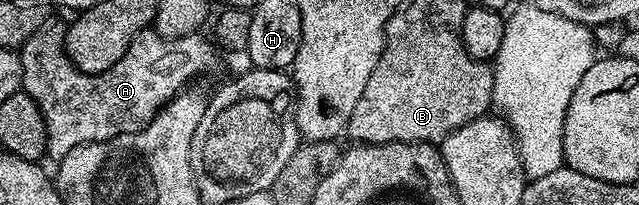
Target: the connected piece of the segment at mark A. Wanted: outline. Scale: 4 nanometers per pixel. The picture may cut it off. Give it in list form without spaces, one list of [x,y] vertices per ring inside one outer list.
[[[49,22],[40,28],[23,47],[19,48],[20,64],[22,65],[22,81],[20,86],[38,105],[42,117],[46,121],[46,155],[50,160],[59,161],[83,143],[106,141],[119,135],[134,135],[164,110],[171,99],[179,95],[189,86],[188,83],[195,75],[200,75],[212,63],[213,44],[203,39],[203,34],[183,35],[177,39],[169,39],[167,35],[160,35],[154,29],[139,31],[122,61],[118,61],[110,69],[102,73],[87,75],[82,73],[70,61],[64,48],[65,28]]]

